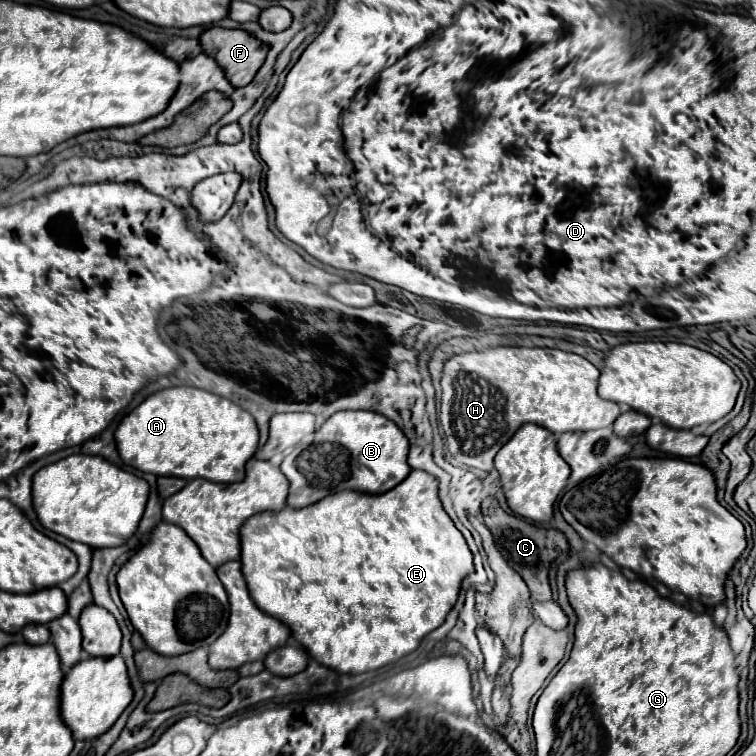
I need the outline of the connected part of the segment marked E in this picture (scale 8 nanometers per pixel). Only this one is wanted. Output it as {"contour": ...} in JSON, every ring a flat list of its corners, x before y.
{"contour":[[415,469,409,473,409,477,403,483,399,483,395,489,383,495,363,495,357,491,341,491,303,509,293,511,291,507,285,507,279,513,259,513,247,519,247,523,241,529,241,563,243,563,243,575,247,579,251,599,255,599,261,611,285,623,291,629,295,641,299,641,307,649,311,659,315,659,317,663,323,663,325,667,331,667,337,673,359,675,399,661,401,657,413,653,419,647,419,641,445,621,447,613,453,609,459,597,461,581,467,575,475,573,473,555,465,543,465,537,453,525,449,515,443,511,437,493,439,493,439,481,433,475,427,475,425,471]]}

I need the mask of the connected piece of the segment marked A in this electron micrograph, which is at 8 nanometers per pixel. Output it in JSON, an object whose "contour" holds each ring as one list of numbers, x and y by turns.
{"contour":[[169,387,125,415,115,441,123,463,143,473,237,483,245,479,245,463,259,449,259,429,251,413,225,397,197,387]]}

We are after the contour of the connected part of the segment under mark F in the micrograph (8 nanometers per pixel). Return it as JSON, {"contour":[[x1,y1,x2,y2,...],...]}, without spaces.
{"contour":[[211,27,201,35,203,51,213,57,225,71,233,87,245,87,253,81,263,65,269,45,255,39,243,29]]}

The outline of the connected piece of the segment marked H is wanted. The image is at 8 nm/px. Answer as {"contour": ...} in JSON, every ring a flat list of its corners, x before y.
{"contour":[[497,347,487,351,455,355,445,363,441,379,443,397,439,407,439,423,443,427,447,447,459,463,491,471,493,459,499,453,499,449,525,423,541,425,557,435,567,431,591,431,591,429,609,427,621,415,621,409,617,403,605,401,597,395,597,383,599,383,599,369,595,365,591,365,587,359,575,353,565,353,559,349]]}

